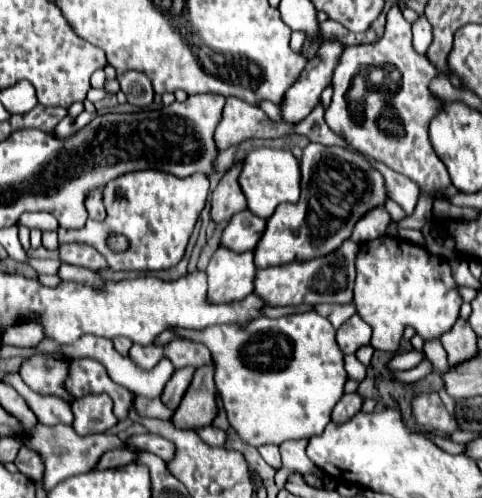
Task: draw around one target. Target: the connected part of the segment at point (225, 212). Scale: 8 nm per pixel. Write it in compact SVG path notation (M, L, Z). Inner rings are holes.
M240 163L222 177L222 181L212 193L212 221L216 225L228 221L232 215L246 209L246 199L238 185L238 173L240 173Z

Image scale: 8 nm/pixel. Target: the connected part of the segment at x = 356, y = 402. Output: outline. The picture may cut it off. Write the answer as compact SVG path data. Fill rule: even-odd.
M360 393L344 395L344 397L338 401L338 405L334 407L334 411L332 411L332 421L344 423L344 421L352 419L352 417L362 409L362 403L364 403L364 399L362 399Z

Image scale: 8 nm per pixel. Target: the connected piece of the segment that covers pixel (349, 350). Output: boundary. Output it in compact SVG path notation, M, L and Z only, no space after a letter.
M354 315L336 331L336 342L344 354L354 354L361 346L370 343L370 335L370 325Z

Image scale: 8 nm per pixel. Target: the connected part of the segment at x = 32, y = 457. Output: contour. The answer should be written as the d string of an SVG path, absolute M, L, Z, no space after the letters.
M26 447L20 449L14 465L18 467L18 471L20 471L22 475L26 475L26 477L32 479L32 481L40 481L42 475L44 475L44 465L42 465L40 455L36 455L34 451L30 451L30 449L26 449Z

